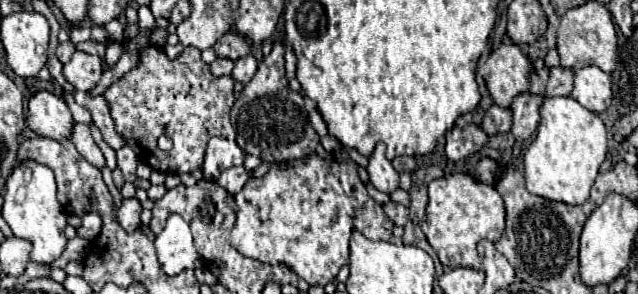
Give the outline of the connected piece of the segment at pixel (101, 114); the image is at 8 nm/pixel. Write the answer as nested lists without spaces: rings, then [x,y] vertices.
[[[76,93],[74,99],[76,99],[76,103],[80,103],[82,107],[86,107],[86,109],[92,113],[92,121],[94,121],[94,125],[102,131],[104,141],[106,141],[112,149],[120,149],[120,147],[124,145],[124,139],[122,139],[122,137],[116,133],[116,129],[114,129],[114,121],[112,121],[112,117],[110,117],[110,111],[108,111],[108,105],[106,105],[106,101],[104,101],[104,95],[92,99],[92,97],[88,97],[86,93]]]

